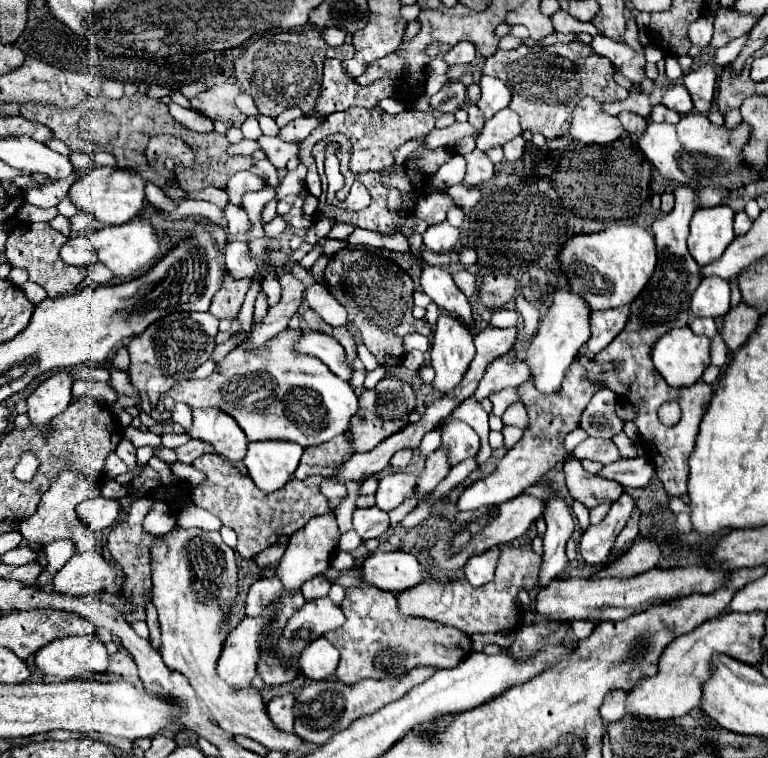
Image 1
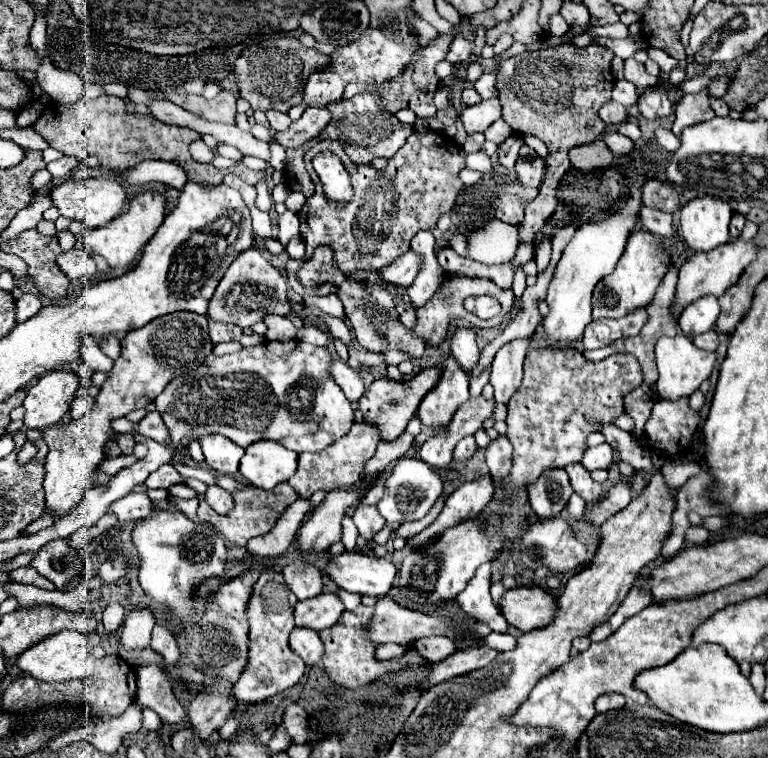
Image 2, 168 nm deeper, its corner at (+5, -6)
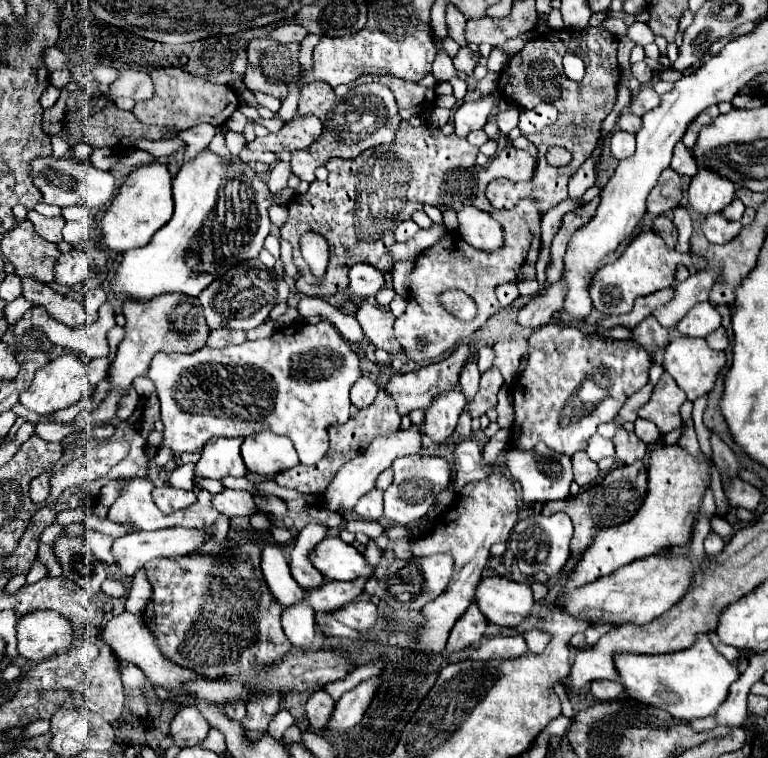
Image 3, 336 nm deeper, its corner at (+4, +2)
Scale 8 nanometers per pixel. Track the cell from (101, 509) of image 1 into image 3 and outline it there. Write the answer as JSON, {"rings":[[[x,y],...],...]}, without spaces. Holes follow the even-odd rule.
{"rings":[[[155,487],[153,489],[153,499],[155,505],[159,507],[161,513],[171,515],[175,511],[181,511],[189,505],[193,505],[197,501],[197,495],[193,491],[185,491],[185,489],[175,489],[175,487]]]}

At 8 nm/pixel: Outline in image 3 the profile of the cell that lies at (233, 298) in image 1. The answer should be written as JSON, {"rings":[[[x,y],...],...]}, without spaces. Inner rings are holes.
{"rings":[[[217,329],[211,331],[207,339],[207,347],[227,347],[227,345],[241,345],[245,341],[245,331],[229,331],[229,329]]]}

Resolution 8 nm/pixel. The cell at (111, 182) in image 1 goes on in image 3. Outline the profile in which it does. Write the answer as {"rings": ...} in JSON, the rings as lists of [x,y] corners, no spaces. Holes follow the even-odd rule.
{"rings":[[[41,157],[33,159],[31,175],[35,187],[41,191],[43,201],[57,207],[69,205],[87,205],[87,207],[101,207],[113,199],[115,193],[115,179],[109,171],[99,171],[89,161],[77,161],[73,157]]]}

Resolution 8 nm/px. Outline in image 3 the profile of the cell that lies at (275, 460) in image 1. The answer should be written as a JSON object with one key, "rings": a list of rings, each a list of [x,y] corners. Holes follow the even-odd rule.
{"rings":[[[259,431],[245,437],[241,445],[241,455],[251,473],[265,477],[299,465],[299,457],[291,439],[275,435],[273,431]]]}

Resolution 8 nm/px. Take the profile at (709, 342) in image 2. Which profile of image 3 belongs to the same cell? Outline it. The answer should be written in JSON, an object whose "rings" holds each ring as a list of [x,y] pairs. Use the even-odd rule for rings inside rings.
{"rings":[[[719,327],[717,331],[713,331],[705,341],[707,341],[709,347],[715,349],[715,351],[725,351],[725,349],[729,347],[729,337],[727,337],[727,331],[725,331],[723,327]]]}

